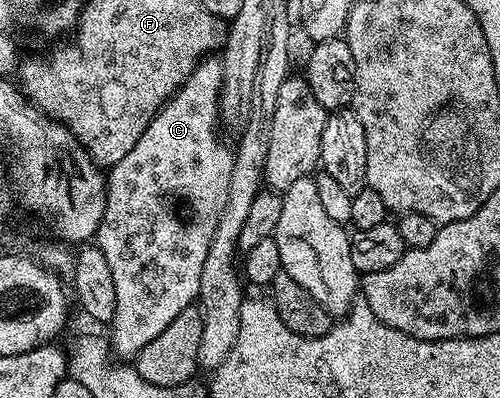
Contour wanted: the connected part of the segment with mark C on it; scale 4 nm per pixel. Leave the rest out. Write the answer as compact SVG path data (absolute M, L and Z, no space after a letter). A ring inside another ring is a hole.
M209 56L199 62L194 68L194 72L190 72L188 79L182 83L172 94L172 97L161 106L160 111L154 116L154 120L150 120L150 124L142 132L142 136L138 136L138 144L134 144L134 148L130 148L130 152L126 152L126 156L122 156L122 160L118 160L118 164L110 167L106 174L106 212L102 212L102 224L96 230L94 239L95 245L99 246L102 256L106 256L106 261L110 264L110 272L114 272L114 296L116 297L116 307L114 308L114 316L110 323L110 346L114 351L115 357L120 360L135 359L138 352L142 352L142 348L146 348L146 344L150 344L150 340L154 340L154 336L162 336L162 332L166 332L166 324L170 324L170 320L174 320L174 316L178 316L178 312L182 312L187 306L193 305L200 297L200 281L202 280L202 264L206 260L206 252L210 248L210 240L214 236L214 228L218 228L218 216L222 216L222 208L226 208L226 200L228 199L228 177L230 172L234 172L234 156L235 149L231 145L220 139L220 134L216 131L216 125L221 125L220 116L220 89L222 88L222 64L220 58ZM171 198L181 198L182 201L188 202L188 210L192 213L192 219L189 222L180 222L178 215L172 211L172 206L168 201Z

